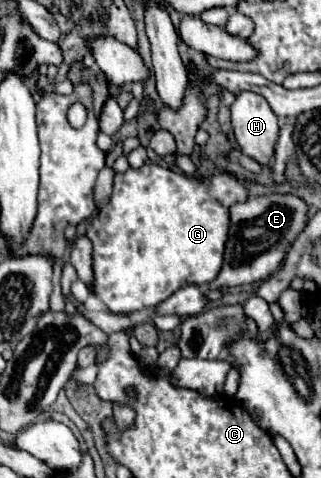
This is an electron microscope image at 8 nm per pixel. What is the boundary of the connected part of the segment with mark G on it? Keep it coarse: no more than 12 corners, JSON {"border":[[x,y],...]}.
{"border":[[145,163],[87,225],[111,313],[211,283],[229,231],[207,183]]}

